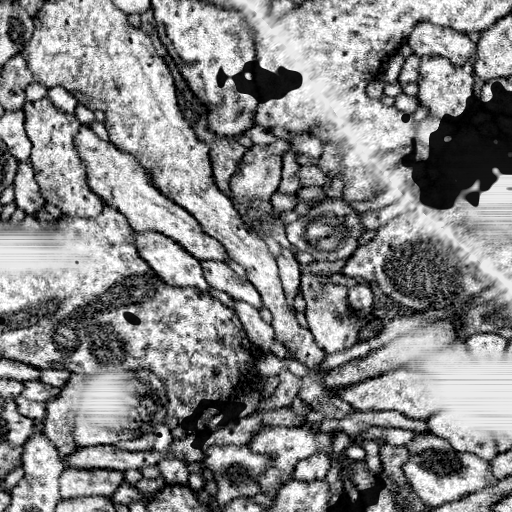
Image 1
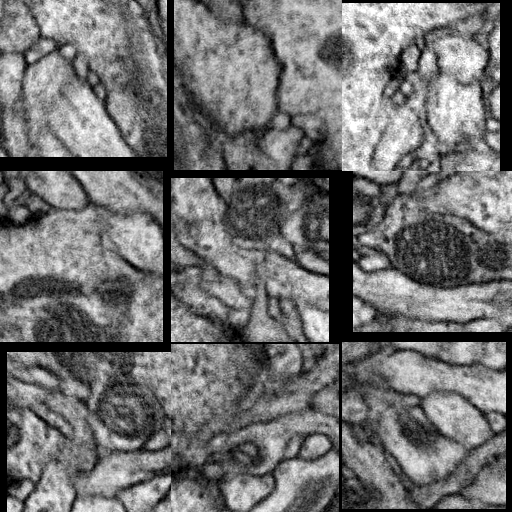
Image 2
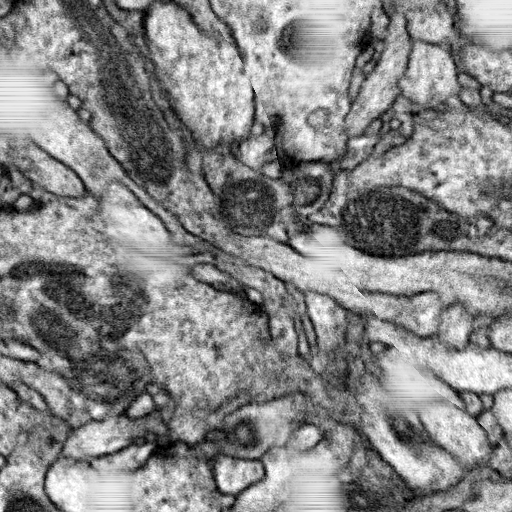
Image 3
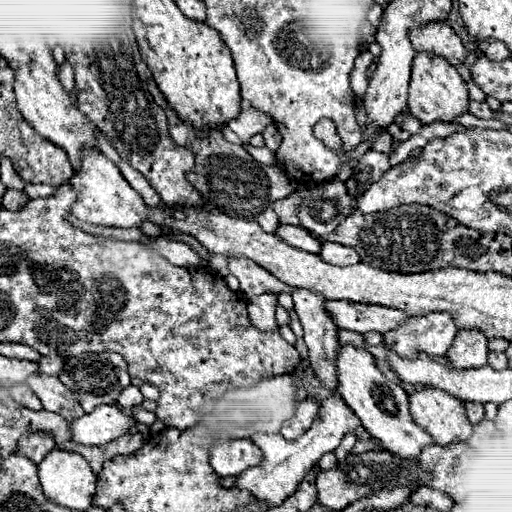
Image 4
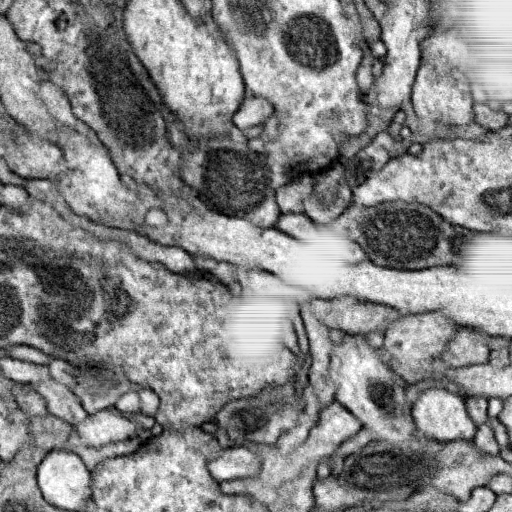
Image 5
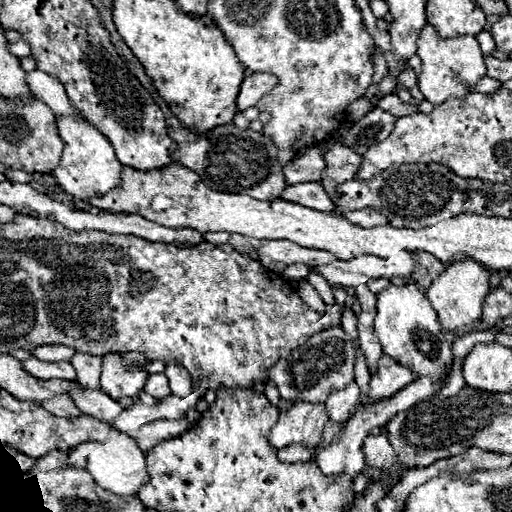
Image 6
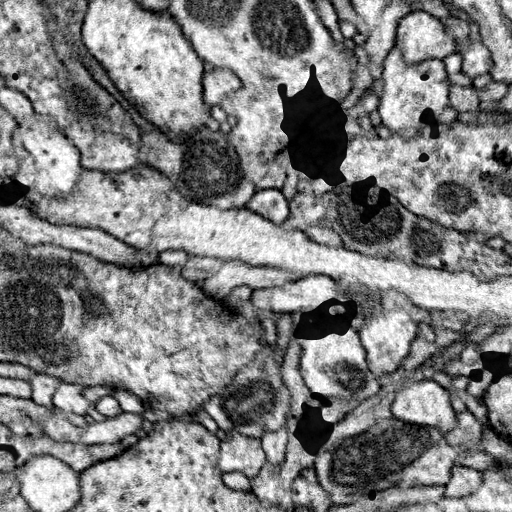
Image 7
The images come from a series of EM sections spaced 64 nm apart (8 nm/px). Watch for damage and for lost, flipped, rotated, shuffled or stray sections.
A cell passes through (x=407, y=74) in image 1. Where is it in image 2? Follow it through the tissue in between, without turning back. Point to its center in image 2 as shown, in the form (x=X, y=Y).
(x=428, y=66)

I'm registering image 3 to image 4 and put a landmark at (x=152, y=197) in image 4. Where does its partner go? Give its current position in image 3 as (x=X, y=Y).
(x=171, y=223)

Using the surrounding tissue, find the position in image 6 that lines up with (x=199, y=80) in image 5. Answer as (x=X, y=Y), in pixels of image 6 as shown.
(x=198, y=71)

